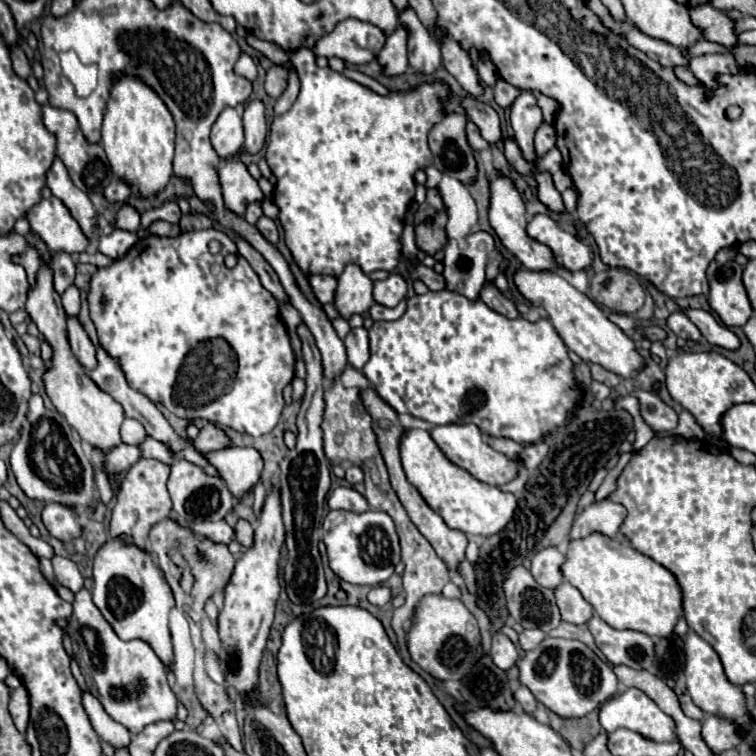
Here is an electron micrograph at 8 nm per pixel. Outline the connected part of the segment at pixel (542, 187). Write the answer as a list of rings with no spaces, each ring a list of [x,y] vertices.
[[[534,169],[532,171],[532,177],[534,181],[538,183],[538,199],[554,213],[568,213],[566,207],[564,207],[564,201],[562,201],[562,193],[556,189],[554,181],[552,181],[552,175],[548,171],[538,171]]]

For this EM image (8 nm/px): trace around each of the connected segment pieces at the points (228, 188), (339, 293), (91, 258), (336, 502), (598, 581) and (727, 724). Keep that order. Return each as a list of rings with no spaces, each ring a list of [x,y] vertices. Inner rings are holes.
[[[238,159],[226,161],[218,169],[218,175],[220,175],[220,183],[222,183],[224,205],[230,211],[244,215],[244,211],[250,203],[264,199],[264,193],[262,193],[258,181],[248,173],[248,169],[242,161],[238,161]]]
[[[348,265],[338,277],[338,287],[334,295],[334,307],[342,319],[352,315],[362,315],[374,305],[372,281],[356,265]]]
[[[85,251],[79,254],[79,261],[81,263],[92,263],[98,268],[101,268],[109,266],[112,262],[112,259],[100,252]]]
[[[338,487],[328,495],[328,507],[330,509],[346,509],[362,513],[368,509],[366,499],[352,487]]]
[[[604,535],[568,541],[564,579],[572,583],[582,597],[592,603],[596,615],[616,629],[634,629],[650,637],[670,637],[678,619],[684,617],[682,589],[678,579],[654,559],[642,555],[630,545],[622,545]]]
[[[714,715],[706,717],[706,721],[702,723],[702,739],[714,755],[728,751],[742,741],[742,737],[738,735],[736,725],[732,721],[726,721],[726,719],[720,719]]]

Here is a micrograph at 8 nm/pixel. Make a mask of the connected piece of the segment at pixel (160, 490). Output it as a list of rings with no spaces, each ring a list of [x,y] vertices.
[[[142,459],[130,467],[130,471],[126,473],[126,477],[120,485],[120,491],[116,497],[118,501],[112,511],[110,531],[108,531],[110,539],[124,535],[138,549],[148,551],[146,545],[148,545],[148,533],[150,533],[152,525],[156,525],[158,521],[164,521],[172,511],[172,501],[170,501],[168,489],[166,489],[168,475],[170,475],[170,467],[156,459]]]

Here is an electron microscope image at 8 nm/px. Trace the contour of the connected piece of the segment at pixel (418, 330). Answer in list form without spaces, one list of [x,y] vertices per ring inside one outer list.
[[[444,289],[408,299],[406,313],[398,321],[374,321],[370,327],[370,361],[362,371],[396,413],[408,413],[430,425],[476,423],[490,437],[534,443],[562,425],[568,411],[582,401],[572,365],[564,341],[548,319],[536,323],[524,317],[506,319],[482,301],[472,303],[460,293]]]

